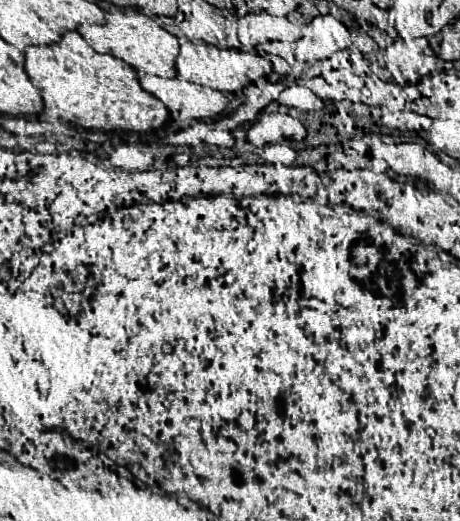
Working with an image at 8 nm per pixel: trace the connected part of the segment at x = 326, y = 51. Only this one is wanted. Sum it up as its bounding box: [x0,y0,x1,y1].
[294,16,350,62]

